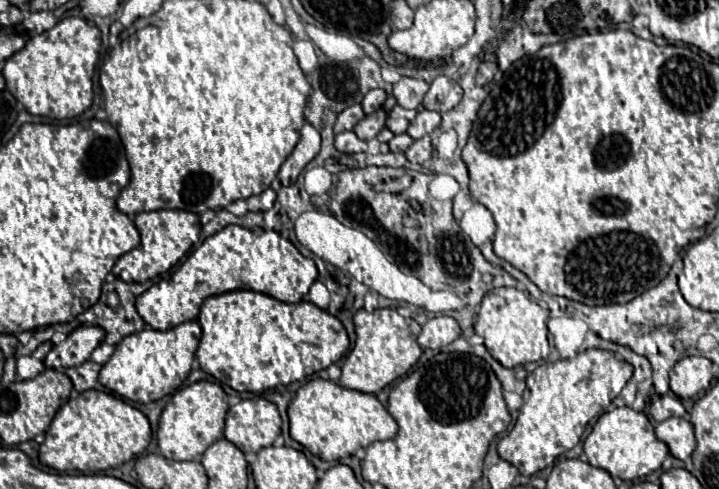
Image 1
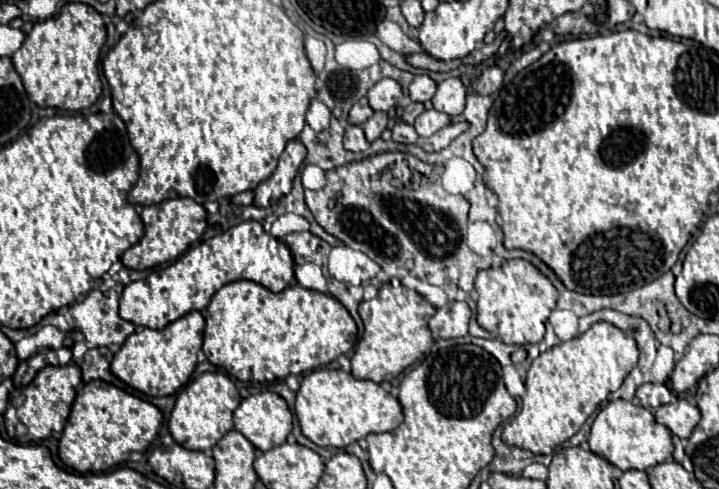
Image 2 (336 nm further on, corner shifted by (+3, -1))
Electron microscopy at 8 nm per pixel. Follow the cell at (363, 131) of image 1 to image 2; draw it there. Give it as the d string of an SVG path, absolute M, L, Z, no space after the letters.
M375 111L373 117L363 125L363 131L365 131L365 137L367 137L369 143L375 141L377 137L381 137L381 133L387 127L387 121L389 121L389 117L387 117L385 111Z

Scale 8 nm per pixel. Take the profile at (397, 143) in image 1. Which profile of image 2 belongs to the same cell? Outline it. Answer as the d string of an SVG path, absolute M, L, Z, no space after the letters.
M401 119L395 123L395 127L393 127L393 141L409 145L409 143L417 143L417 139L419 139L419 135L417 135L413 125L409 125L409 123L401 121Z

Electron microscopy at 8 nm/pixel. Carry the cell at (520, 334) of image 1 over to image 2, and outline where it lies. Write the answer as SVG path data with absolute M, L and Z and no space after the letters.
M509 259L503 261L501 267L483 269L475 279L475 289L479 293L477 321L493 337L499 337L505 343L515 345L539 343L543 339L545 321L549 313L555 309L559 293L533 263L525 259Z

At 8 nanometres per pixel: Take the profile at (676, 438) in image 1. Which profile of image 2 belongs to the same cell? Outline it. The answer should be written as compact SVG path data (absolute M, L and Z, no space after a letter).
M675 399L673 403L661 405L655 413L657 423L665 425L673 435L687 439L695 425L699 423L699 409L697 405L691 405L687 399Z

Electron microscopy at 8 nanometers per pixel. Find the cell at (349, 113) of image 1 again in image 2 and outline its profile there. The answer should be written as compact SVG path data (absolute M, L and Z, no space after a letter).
M361 97L349 111L349 123L353 125L363 125L369 117L373 115L373 109L367 103L367 97Z

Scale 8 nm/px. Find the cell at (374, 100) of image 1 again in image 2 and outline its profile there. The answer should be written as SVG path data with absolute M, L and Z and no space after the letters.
M381 79L373 89L369 89L367 99L375 111L389 111L401 99L401 85L395 79Z

